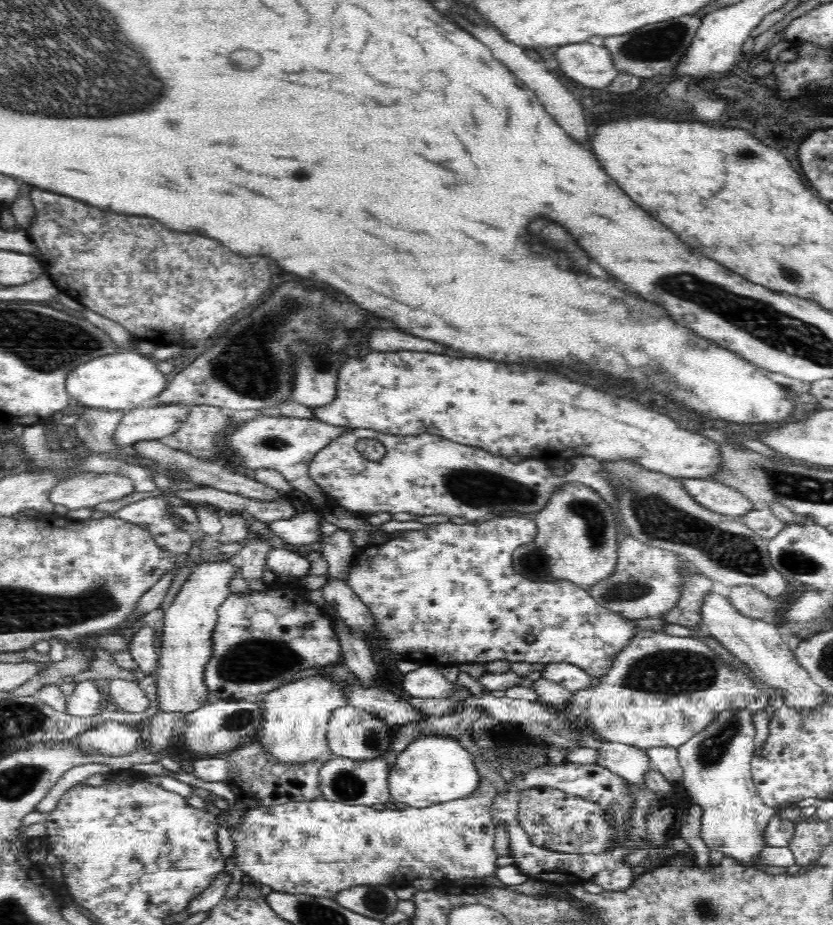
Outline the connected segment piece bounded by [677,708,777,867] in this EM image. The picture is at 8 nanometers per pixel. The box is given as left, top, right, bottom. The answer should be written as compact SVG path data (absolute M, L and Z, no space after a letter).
M747 708L722 710L712 718L712 722L706 730L694 734L688 742L677 748L678 760L684 771L681 786L693 804L703 808L700 832L702 841L706 843L708 848L720 850L726 857L734 858L741 865L750 867L758 864L760 854L767 847L765 841L766 824L770 822L774 812L777 812L777 808L764 803L764 799L756 790L751 775L751 760L755 755L754 737L756 736L756 728L751 721L753 714L754 712L750 712Z

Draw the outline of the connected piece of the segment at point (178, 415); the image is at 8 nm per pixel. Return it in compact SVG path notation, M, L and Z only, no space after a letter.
M147 403L144 406L136 407L127 411L118 423L113 434L116 444L128 449L136 442L142 440L157 440L163 436L175 433L181 427L182 421L187 417L189 410L194 407L189 404L156 404Z

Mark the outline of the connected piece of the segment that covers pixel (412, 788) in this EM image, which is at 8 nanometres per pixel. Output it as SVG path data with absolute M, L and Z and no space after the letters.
M428 735L418 737L398 754L387 781L393 802L426 808L472 796L478 790L480 778L474 757L458 741L451 737Z

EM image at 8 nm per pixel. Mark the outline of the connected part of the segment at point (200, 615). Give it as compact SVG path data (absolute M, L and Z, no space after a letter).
M230 561L194 566L174 602L165 610L160 665L155 680L161 712L181 712L186 715L207 703L210 693L204 672L208 660L212 658L212 638L220 616L218 607L228 600L231 594L230 580L238 570Z

